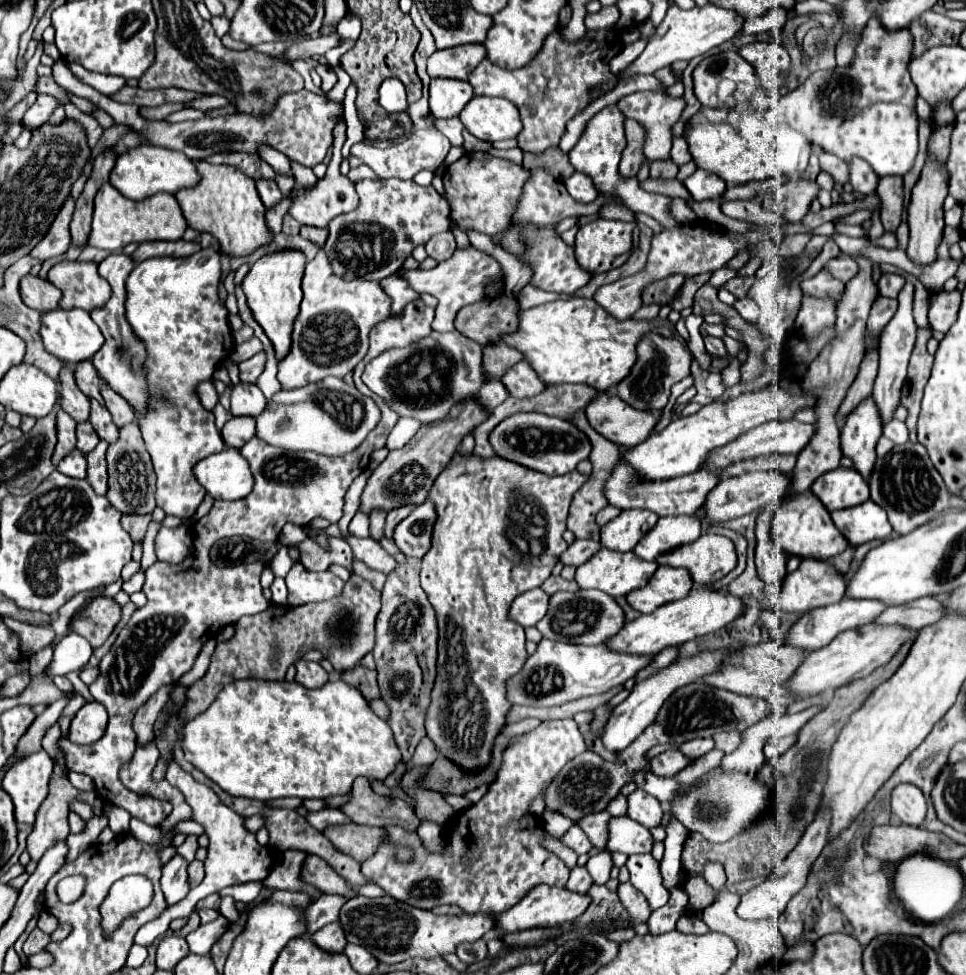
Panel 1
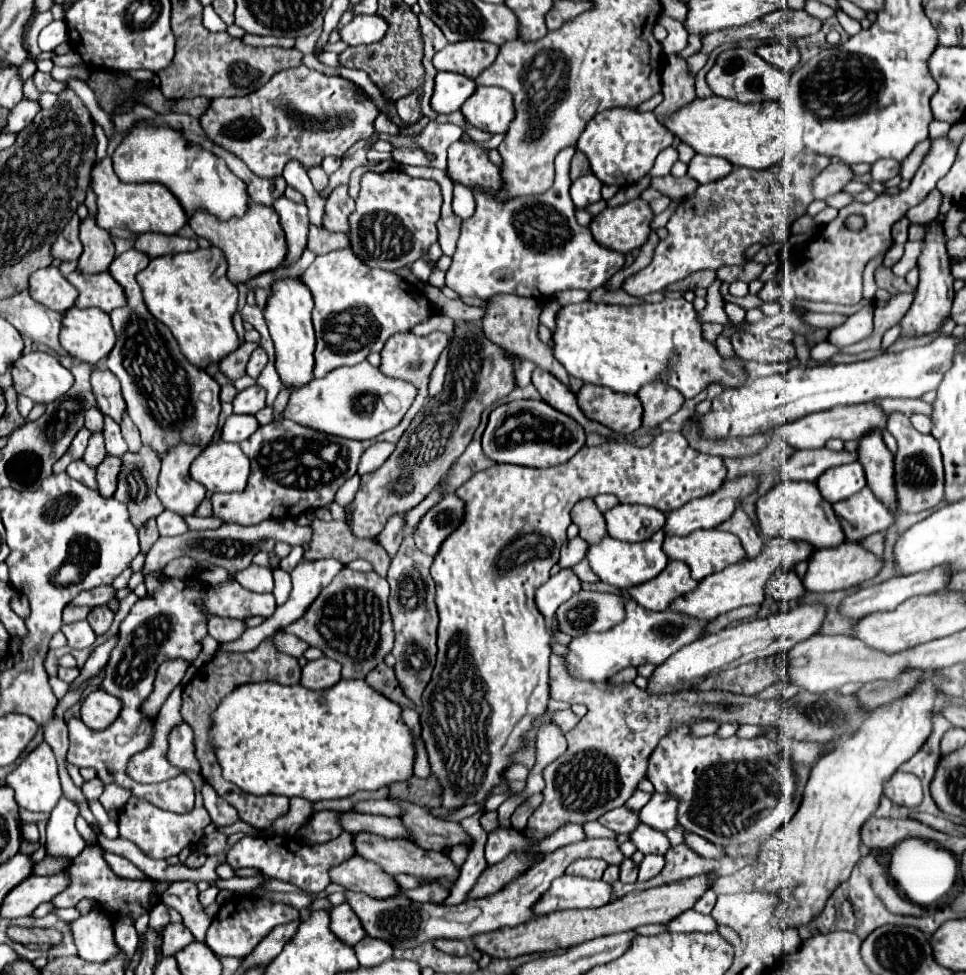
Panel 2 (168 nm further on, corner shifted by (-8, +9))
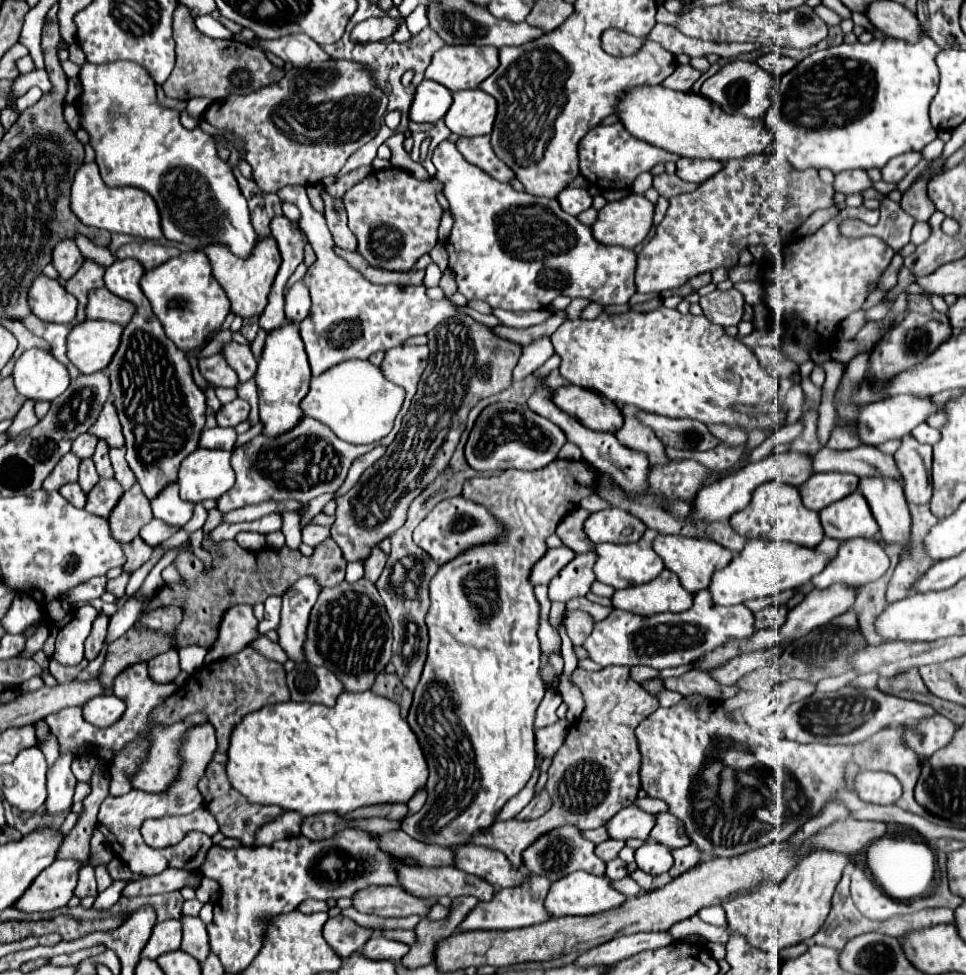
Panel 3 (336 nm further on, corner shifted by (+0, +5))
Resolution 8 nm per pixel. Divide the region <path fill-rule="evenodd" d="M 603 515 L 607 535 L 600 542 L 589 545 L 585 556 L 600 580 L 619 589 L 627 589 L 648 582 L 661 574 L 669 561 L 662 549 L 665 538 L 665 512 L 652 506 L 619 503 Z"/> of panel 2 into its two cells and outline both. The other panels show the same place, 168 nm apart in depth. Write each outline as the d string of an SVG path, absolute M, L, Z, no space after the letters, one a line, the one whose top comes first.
M621 504L603 513L607 535L629 543L648 540L663 529L665 512L641 504Z
M663 529L657 530L652 538L636 543L629 543L606 535L600 542L589 545L585 559L588 559L592 571L605 584L611 584L619 589L631 588L631 586L637 586L656 578L668 565L669 559L662 549L664 538Z

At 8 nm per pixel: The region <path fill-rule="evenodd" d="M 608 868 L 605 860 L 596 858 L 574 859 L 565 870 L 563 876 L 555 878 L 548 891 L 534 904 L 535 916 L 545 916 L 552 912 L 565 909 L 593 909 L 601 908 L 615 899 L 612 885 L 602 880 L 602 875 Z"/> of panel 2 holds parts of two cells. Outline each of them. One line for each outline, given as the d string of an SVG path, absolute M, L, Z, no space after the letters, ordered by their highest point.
M578 858L569 864L565 873L574 876L584 876L584 878L588 878L589 880L601 880L607 868L608 863L605 860Z
M564 873L563 876L555 878L548 891L540 897L538 902L534 904L533 911L535 916L545 916L552 912L565 909L593 909L601 908L615 899L612 885L604 882L604 880L589 880L584 876L574 876Z

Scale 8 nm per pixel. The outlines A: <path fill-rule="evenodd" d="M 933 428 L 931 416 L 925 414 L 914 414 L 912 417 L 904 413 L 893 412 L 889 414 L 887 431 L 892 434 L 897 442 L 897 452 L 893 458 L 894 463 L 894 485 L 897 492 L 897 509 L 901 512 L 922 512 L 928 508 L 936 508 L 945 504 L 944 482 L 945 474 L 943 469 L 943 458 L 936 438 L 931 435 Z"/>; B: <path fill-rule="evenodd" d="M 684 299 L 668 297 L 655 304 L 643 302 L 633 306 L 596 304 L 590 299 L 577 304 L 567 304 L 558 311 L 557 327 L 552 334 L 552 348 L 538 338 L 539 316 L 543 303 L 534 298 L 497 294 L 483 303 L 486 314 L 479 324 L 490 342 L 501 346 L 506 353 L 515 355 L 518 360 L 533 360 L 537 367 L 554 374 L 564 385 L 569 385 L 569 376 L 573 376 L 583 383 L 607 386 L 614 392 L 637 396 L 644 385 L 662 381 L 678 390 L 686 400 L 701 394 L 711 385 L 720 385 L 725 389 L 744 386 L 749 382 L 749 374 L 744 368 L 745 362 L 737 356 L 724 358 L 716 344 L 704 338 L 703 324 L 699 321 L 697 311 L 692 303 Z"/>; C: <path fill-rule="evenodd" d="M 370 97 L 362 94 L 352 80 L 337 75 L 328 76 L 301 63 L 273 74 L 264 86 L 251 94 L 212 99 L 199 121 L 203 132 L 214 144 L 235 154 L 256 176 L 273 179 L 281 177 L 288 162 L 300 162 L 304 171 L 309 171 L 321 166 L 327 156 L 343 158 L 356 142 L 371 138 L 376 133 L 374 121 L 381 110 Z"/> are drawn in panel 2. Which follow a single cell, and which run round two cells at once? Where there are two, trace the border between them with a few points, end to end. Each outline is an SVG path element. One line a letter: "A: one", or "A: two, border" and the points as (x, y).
A: two, border (909, 417), (909, 421), (914, 427), (922, 433), (930, 434)
B: two, border (552, 348), (553, 357), (569, 375)
C: one

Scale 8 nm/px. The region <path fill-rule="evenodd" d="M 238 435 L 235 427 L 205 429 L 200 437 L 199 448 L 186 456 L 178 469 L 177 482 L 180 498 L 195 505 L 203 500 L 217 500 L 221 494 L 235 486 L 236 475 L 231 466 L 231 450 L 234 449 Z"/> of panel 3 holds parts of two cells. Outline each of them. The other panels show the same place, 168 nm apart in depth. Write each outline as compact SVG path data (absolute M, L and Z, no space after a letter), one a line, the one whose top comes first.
M221 427L205 429L200 437L199 447L208 449L234 449L238 435L235 427Z
M197 448L180 464L177 482L180 498L195 505L203 500L217 500L236 483L231 451Z

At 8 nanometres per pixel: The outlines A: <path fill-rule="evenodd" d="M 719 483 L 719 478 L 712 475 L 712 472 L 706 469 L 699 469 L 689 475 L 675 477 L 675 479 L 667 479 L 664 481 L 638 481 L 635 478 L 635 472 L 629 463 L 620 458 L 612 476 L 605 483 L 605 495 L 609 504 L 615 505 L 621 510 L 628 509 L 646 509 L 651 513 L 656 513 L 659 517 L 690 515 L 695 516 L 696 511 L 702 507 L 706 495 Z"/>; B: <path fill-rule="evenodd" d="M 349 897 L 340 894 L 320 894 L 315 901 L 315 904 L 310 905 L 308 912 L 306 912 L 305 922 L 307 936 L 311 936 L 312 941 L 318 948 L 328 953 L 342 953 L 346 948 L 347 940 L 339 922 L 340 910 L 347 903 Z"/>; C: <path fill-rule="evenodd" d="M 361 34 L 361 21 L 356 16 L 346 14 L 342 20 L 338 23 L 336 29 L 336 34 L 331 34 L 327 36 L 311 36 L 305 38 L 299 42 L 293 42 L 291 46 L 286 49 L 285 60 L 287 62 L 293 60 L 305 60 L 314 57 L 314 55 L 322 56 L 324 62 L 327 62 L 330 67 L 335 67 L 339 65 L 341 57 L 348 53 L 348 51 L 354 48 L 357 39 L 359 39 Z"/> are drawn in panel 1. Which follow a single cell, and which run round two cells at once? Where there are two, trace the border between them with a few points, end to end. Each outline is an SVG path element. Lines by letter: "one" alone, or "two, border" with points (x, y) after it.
A: one
B: two, border (338, 922), (329, 922), (310, 935)
C: two, border (336, 33), (338, 42), (323, 56)

